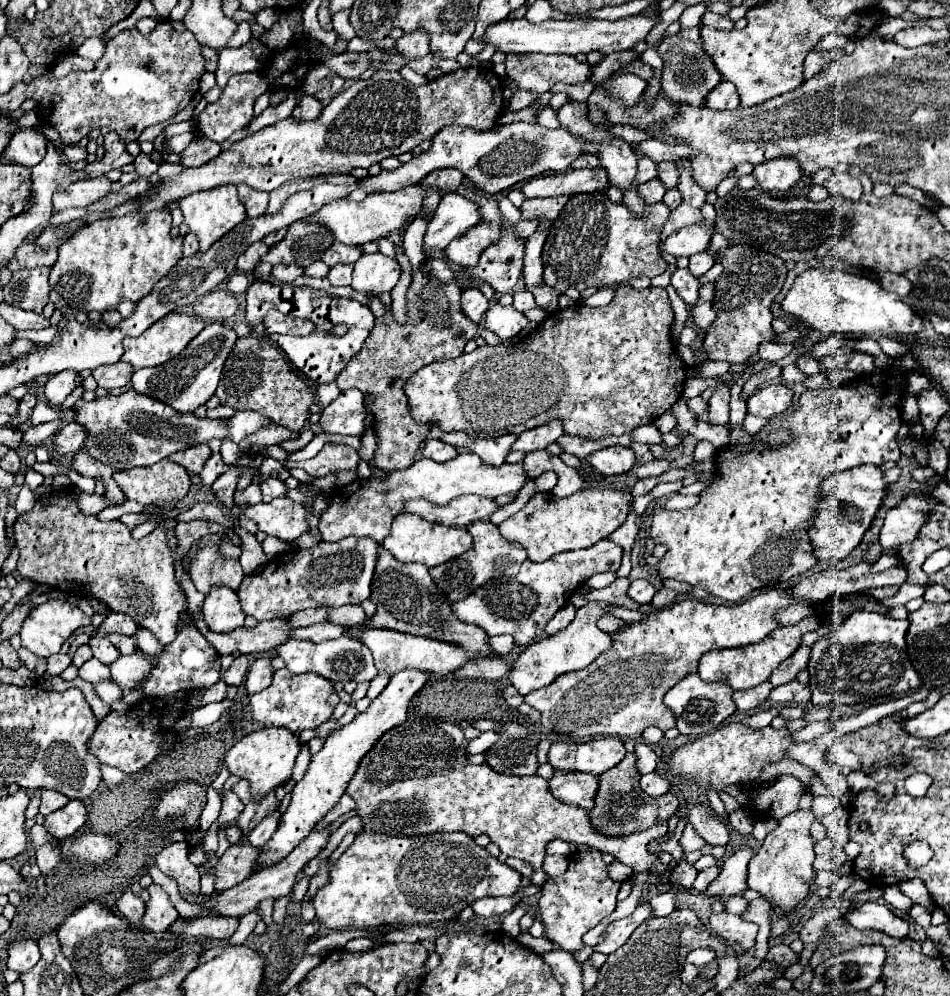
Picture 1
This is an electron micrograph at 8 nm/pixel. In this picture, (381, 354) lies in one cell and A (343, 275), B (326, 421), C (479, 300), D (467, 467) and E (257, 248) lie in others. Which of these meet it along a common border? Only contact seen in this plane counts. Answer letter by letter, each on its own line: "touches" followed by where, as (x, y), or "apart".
A: apart
B: touches (359, 391)
C: touches (463, 310)
D: touches (401, 469)
E: apart

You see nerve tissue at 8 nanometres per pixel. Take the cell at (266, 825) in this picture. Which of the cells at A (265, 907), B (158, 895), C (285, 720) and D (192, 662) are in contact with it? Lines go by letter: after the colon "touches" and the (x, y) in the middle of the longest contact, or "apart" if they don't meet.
A: apart
B: apart
C: apart
D: apart

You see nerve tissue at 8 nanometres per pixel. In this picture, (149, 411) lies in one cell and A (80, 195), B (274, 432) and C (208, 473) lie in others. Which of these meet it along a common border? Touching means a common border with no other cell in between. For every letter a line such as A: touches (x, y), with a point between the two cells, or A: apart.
A: apart
B: touches (254, 433)
C: touches (215, 438)

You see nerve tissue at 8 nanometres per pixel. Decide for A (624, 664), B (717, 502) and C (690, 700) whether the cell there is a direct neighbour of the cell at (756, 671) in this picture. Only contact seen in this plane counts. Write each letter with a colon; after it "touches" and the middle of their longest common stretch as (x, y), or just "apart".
A: touches (733, 647)
B: apart
C: touches (714, 681)

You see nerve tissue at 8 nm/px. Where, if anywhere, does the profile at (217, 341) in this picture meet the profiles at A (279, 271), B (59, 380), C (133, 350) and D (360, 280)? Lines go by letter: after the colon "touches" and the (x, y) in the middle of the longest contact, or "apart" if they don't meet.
A: apart
B: apart
C: touches (175, 356)
D: apart

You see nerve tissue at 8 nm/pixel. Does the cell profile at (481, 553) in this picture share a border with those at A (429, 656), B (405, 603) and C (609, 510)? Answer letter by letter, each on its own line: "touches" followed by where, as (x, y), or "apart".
A: apart
B: touches (439, 586)
C: touches (513, 540)

